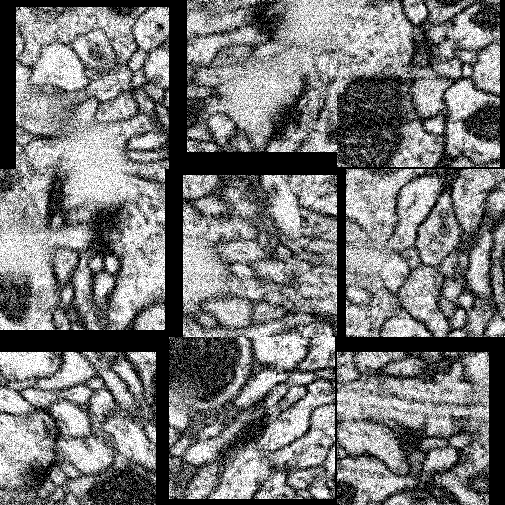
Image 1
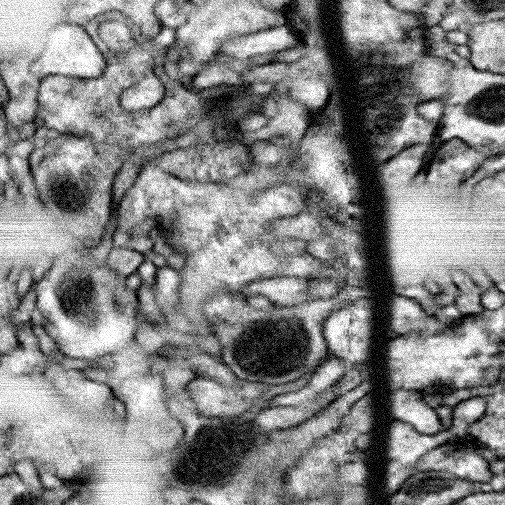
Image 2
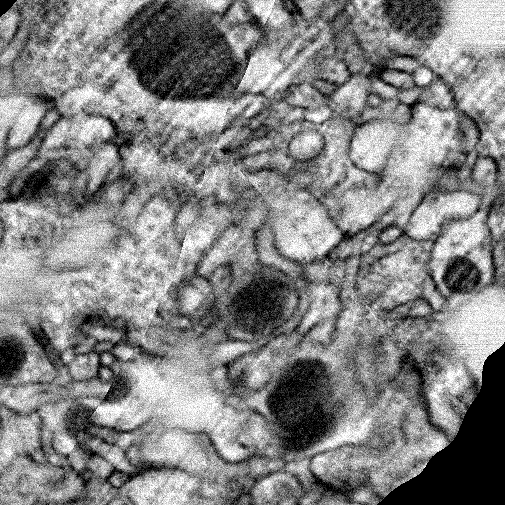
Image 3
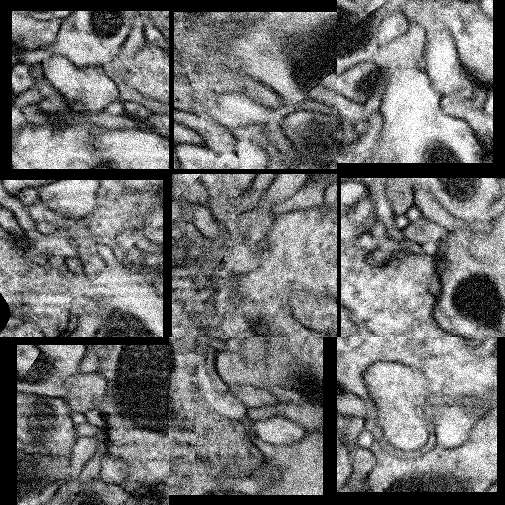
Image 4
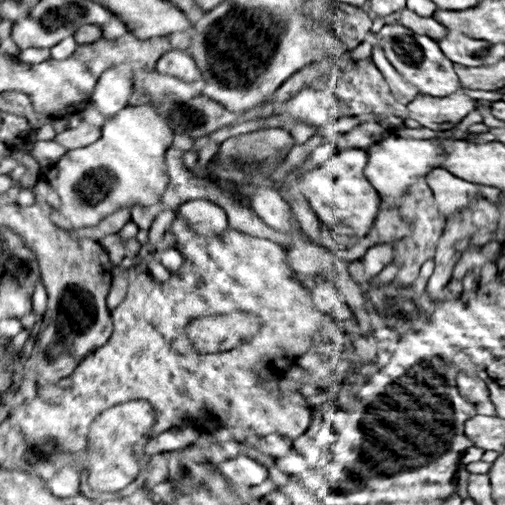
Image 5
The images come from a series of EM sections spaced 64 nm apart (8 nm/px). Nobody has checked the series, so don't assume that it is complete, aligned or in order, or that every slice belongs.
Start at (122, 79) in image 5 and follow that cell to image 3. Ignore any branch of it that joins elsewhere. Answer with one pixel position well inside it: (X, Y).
(177, 448)

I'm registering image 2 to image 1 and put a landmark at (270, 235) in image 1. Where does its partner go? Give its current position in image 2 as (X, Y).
(311, 207)

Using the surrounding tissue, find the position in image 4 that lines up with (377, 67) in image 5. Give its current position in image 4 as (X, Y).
(139, 48)

